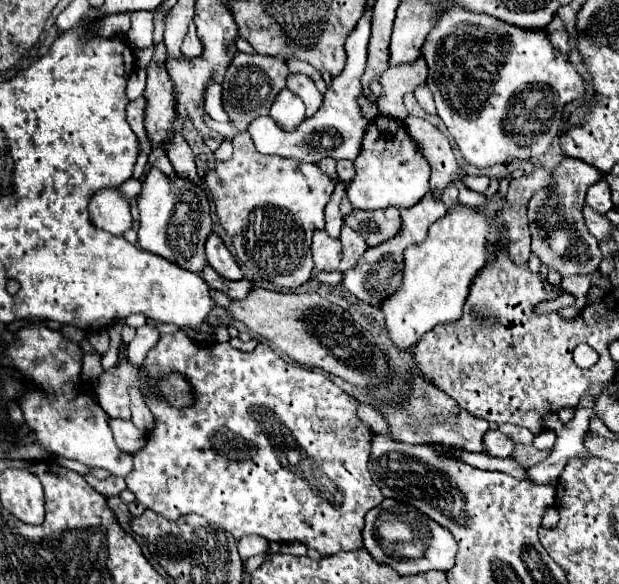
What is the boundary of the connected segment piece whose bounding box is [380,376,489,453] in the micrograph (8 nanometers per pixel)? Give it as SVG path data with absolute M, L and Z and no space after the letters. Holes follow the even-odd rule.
M412 378L412 394L410 398L396 408L384 406L380 414L386 418L394 440L408 442L408 444L444 444L444 446L456 446L464 448L468 452L485 453L483 435L489 429L486 420L478 420L470 416L464 408L458 408L458 404L446 396L446 392L438 390L424 378ZM454 440L454 442L450 442Z

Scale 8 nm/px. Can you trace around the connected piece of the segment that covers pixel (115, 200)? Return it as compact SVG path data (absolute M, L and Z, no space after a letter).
M120 188L98 190L88 204L90 220L96 228L106 230L114 236L122 236L132 226L130 202L120 192Z

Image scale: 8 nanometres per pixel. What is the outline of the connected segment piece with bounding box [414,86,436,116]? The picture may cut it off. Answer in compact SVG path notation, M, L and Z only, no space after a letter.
M422 86L422 88L416 88L416 92L414 92L414 96L416 96L416 100L418 100L418 104L424 108L424 112L428 112L430 116L436 116L436 108L434 108L434 100L432 100L432 92L426 88L426 86Z

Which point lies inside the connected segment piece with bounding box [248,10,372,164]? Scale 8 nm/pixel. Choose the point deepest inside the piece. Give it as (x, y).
(337, 129)

